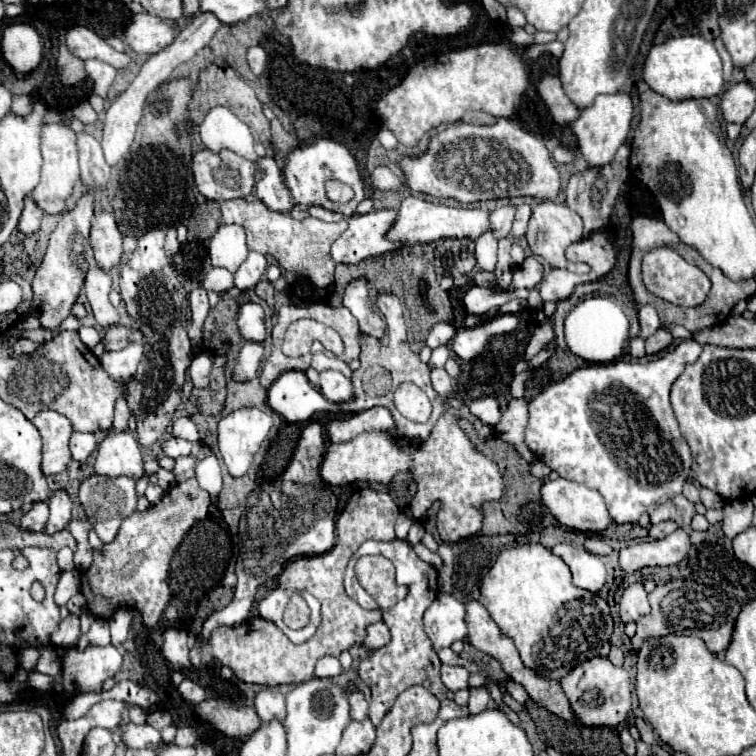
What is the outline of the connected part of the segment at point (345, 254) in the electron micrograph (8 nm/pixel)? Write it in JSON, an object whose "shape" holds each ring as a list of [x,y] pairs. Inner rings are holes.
{"shape":[[[395,209],[371,211],[357,219],[349,217],[349,229],[331,245],[331,259],[335,263],[353,265],[363,259],[399,249],[399,245],[387,239],[387,231],[395,219]]]}

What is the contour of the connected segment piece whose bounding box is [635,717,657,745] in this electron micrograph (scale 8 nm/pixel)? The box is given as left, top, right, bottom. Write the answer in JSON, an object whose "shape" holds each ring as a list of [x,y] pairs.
{"shape":[[[635,717],[635,727],[639,729],[643,741],[647,741],[647,743],[651,743],[651,745],[657,743],[657,735],[653,733],[653,727],[651,727],[643,717]]]}

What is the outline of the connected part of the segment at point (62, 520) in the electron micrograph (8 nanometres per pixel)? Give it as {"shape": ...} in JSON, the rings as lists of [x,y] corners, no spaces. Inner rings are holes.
{"shape":[[[65,489],[53,491],[53,495],[49,497],[49,509],[51,509],[51,515],[49,515],[45,533],[51,535],[65,529],[71,521],[71,499]]]}

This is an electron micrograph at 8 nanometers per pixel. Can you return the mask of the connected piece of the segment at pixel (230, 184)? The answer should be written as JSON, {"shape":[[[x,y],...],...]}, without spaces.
{"shape":[[[203,149],[197,155],[193,155],[193,175],[199,193],[203,193],[211,201],[229,201],[229,199],[245,199],[253,193],[255,187],[255,165],[233,153],[233,151],[221,151],[219,155]]]}

